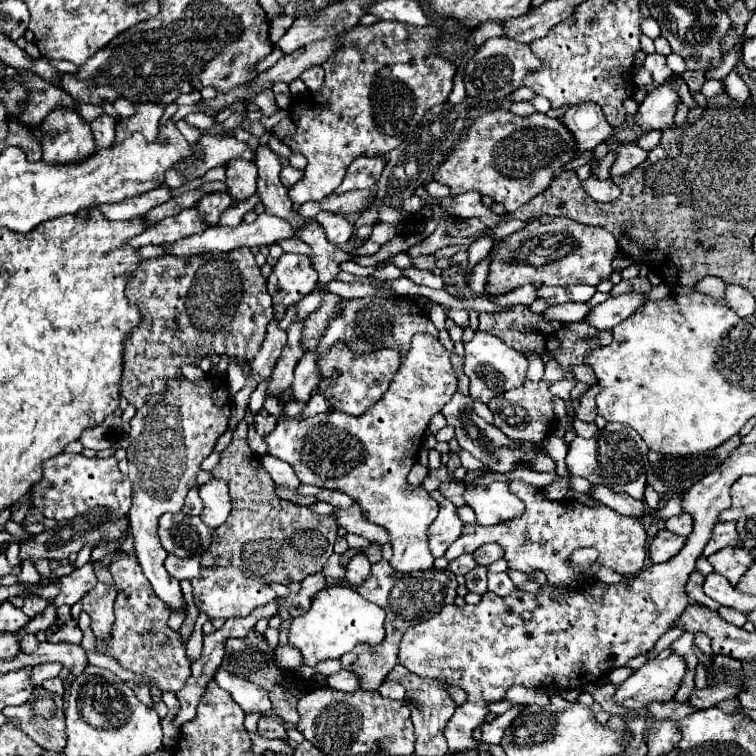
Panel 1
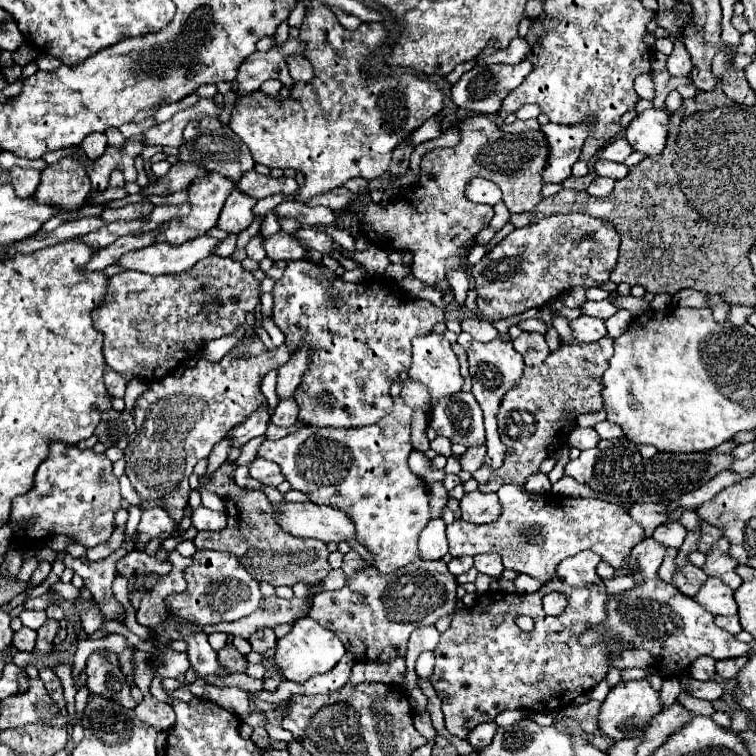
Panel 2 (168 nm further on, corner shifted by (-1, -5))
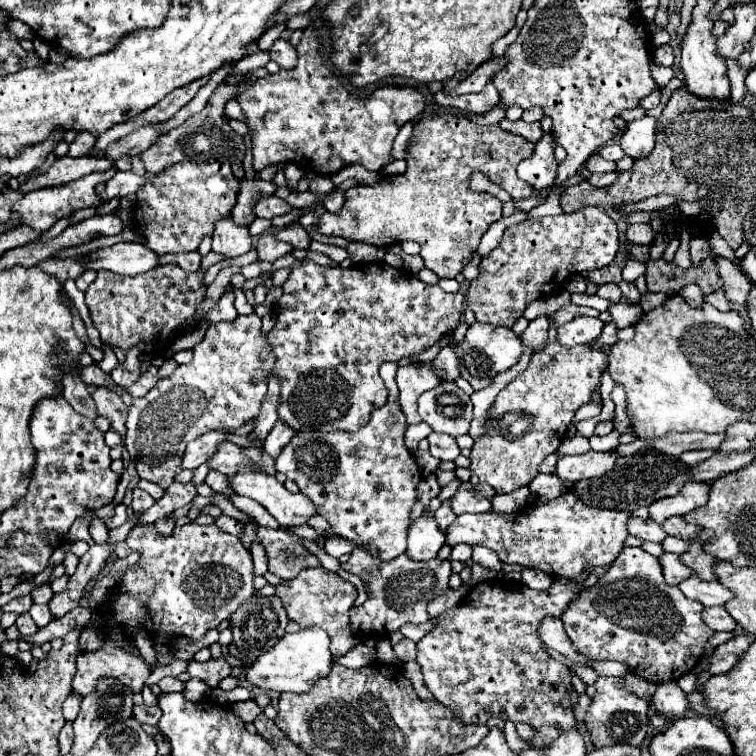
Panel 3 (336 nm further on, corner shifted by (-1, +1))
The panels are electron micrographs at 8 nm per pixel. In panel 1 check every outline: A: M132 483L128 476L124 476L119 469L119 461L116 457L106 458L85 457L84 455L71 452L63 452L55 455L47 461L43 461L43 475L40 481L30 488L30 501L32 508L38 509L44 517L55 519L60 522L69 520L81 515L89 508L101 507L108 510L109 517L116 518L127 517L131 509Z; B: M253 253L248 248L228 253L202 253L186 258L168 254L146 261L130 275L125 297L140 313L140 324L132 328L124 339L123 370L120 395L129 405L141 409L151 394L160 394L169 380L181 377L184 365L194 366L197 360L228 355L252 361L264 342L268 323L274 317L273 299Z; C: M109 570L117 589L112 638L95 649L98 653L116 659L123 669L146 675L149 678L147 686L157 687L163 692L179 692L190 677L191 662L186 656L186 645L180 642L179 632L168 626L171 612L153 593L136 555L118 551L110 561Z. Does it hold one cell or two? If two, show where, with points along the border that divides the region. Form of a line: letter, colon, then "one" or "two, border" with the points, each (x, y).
A: one
B: one
C: one

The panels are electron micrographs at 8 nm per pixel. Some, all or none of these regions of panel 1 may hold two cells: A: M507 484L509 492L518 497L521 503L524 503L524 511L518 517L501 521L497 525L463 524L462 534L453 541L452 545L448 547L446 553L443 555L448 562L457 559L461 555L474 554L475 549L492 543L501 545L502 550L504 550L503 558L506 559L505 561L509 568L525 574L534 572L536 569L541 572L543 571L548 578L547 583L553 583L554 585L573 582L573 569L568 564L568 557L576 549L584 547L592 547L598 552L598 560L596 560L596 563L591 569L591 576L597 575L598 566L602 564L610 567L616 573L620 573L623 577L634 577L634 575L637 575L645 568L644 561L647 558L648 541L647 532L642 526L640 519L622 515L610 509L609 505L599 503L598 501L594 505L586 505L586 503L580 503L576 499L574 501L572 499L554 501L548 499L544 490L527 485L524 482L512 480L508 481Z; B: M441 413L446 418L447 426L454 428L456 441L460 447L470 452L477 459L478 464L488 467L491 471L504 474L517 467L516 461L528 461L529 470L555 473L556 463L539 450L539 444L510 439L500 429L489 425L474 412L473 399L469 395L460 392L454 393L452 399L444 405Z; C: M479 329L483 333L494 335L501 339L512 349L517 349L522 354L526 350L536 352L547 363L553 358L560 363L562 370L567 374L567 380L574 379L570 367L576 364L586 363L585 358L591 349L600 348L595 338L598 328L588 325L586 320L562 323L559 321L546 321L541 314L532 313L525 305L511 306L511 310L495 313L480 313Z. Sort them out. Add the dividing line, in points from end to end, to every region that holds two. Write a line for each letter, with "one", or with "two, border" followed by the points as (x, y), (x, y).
A: one
B: one
C: one

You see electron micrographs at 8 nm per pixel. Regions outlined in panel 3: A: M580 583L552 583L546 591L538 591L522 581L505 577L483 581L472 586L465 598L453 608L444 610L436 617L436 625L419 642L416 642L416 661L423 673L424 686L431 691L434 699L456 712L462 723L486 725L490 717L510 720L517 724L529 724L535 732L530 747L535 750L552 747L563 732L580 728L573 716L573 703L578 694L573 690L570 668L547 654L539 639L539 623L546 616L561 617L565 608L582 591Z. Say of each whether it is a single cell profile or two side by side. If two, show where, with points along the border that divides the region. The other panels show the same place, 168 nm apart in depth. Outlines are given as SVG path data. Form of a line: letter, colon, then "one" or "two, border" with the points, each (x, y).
A: one

